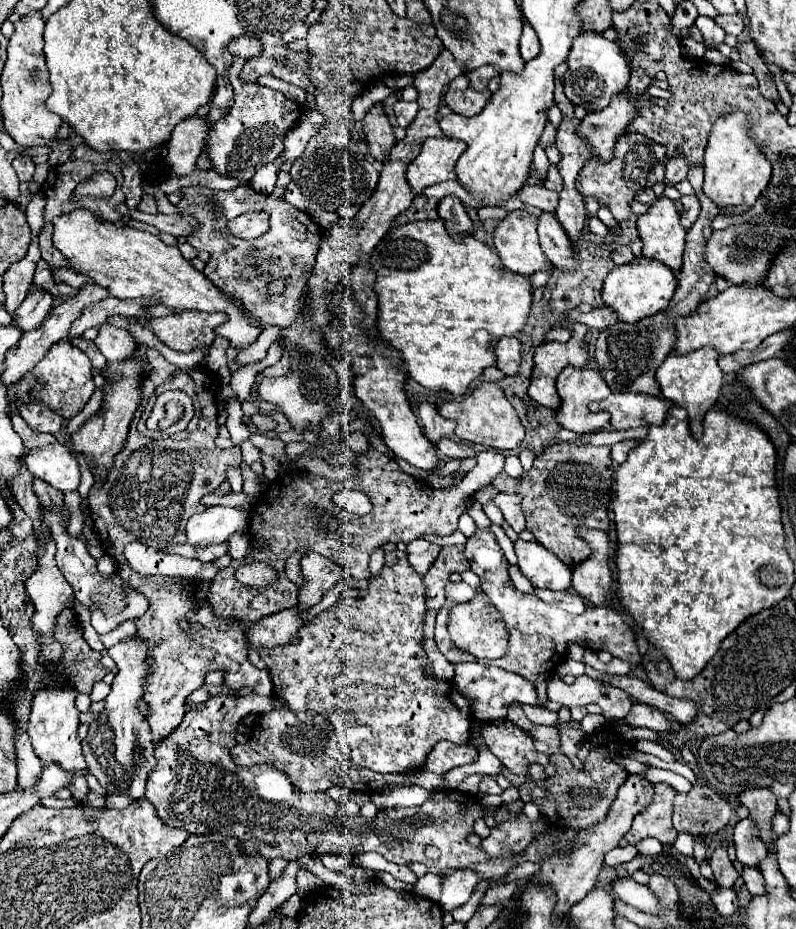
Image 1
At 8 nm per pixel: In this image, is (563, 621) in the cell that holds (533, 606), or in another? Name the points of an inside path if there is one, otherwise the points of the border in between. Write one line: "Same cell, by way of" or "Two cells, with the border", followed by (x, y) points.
Same cell, by way of (547, 612)

